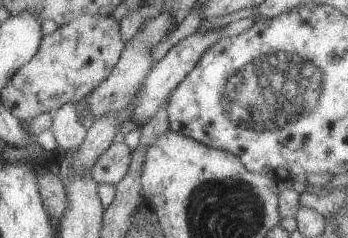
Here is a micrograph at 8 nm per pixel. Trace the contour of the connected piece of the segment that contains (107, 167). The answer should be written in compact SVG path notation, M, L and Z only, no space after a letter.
M114 142L94 163L92 177L96 183L116 185L128 173L132 151L125 142Z

